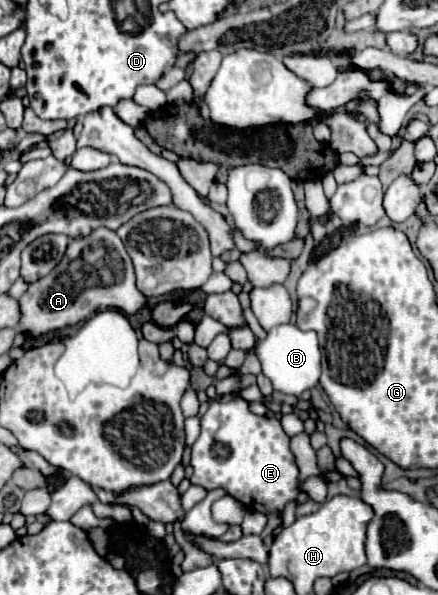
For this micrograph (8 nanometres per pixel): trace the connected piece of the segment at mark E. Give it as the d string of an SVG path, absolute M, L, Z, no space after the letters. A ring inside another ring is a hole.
M239 395L231 401L211 401L207 413L201 417L201 435L193 443L191 453L191 483L201 485L207 491L223 487L231 497L235 497L239 503L243 503L251 511L259 511L265 515L283 513L285 505L289 501L297 501L305 495L301 491L299 483L299 467L295 463L295 457L289 449L289 437L283 431L277 417L259 417L251 413L249 403Z

